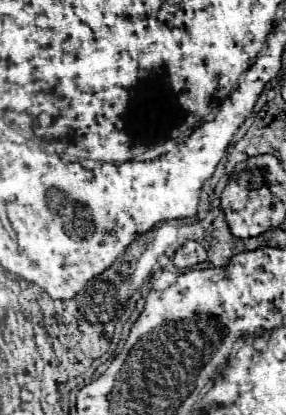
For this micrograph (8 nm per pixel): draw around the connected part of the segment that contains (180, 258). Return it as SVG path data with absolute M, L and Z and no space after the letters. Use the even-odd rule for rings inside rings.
M189 240L173 256L173 264L179 270L191 268L207 259L207 251L198 242Z

